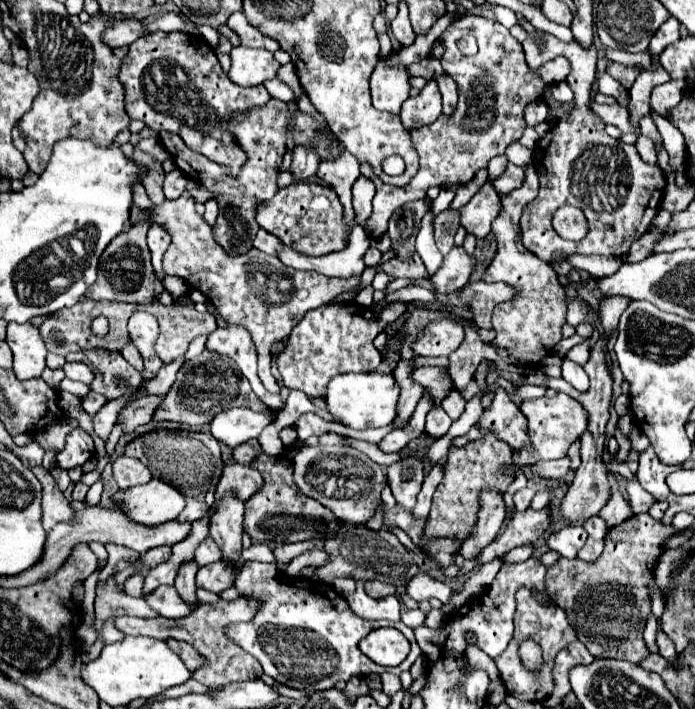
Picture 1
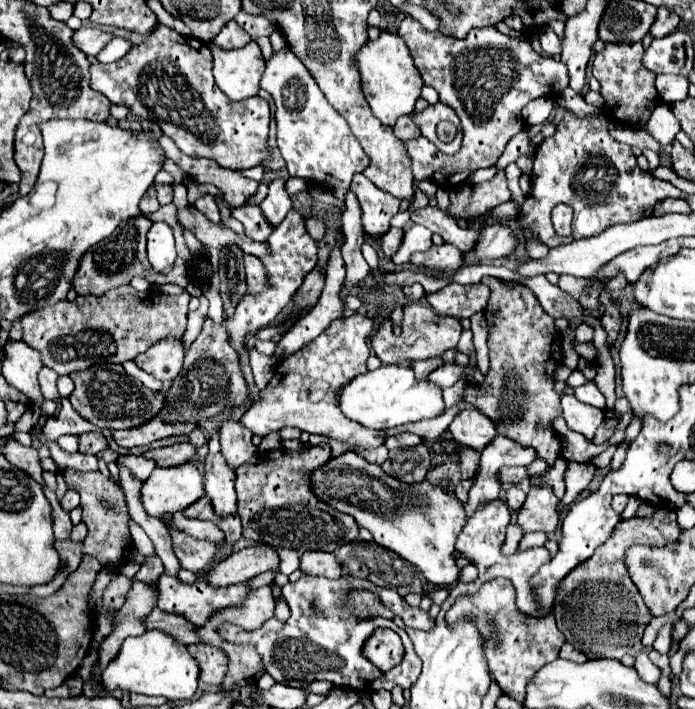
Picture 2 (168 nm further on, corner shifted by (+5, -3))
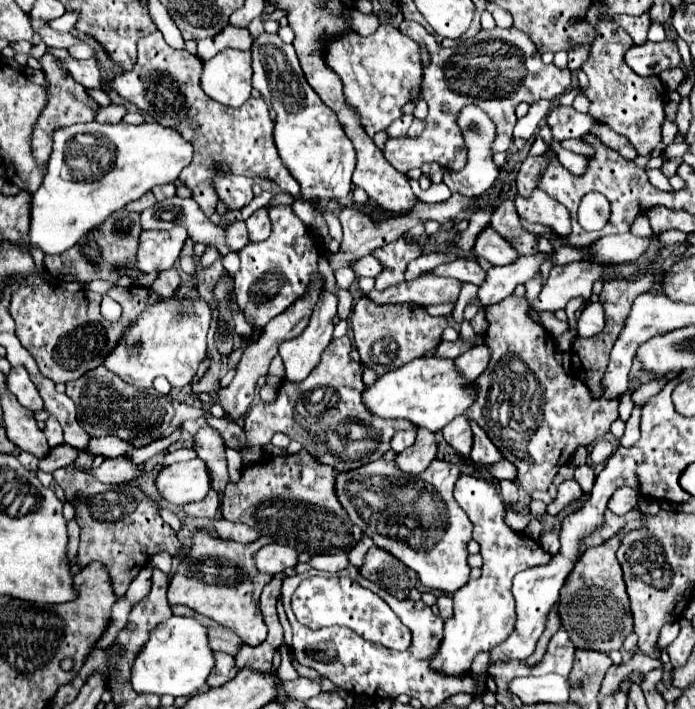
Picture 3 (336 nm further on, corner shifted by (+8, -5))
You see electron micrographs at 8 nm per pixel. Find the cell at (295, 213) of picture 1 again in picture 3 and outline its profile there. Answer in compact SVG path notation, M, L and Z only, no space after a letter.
M240 220L240 222L234 222L228 226L228 246L232 252L240 252L246 244L248 244L248 230L246 230L246 224Z

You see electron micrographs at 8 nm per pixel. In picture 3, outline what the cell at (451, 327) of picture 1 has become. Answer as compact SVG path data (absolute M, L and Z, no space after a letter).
M362 296L352 312L352 328L354 328L354 344L360 352L360 358L366 366L374 368L374 372L386 374L388 370L400 368L412 358L428 356L442 342L442 332L448 326L444 316L430 316L422 306L412 304L388 304L376 306L368 296Z

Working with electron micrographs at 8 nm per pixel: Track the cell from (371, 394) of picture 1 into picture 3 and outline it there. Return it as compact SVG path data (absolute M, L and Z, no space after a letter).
M424 356L412 360L384 376L378 376L372 386L364 388L364 406L384 420L410 420L414 426L432 432L442 430L450 420L464 414L474 402L474 382L462 378L454 370L454 360Z

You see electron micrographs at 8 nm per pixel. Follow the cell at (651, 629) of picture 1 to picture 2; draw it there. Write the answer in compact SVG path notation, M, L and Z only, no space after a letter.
M635 662L635 670L637 670L639 678L649 684L657 684L657 680L661 676L661 670L653 662Z

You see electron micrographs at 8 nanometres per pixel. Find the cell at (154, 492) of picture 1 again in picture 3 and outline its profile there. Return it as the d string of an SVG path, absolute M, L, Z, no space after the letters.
M200 458L164 466L156 478L160 496L174 504L184 506L188 502L202 500L210 490L210 476Z

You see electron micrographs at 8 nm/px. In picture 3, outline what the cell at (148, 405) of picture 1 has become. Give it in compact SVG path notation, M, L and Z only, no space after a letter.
M60 444L60 446L52 448L46 458L40 460L40 470L42 472L54 472L56 468L72 466L76 458L78 458L78 450L76 448L72 448L68 444Z

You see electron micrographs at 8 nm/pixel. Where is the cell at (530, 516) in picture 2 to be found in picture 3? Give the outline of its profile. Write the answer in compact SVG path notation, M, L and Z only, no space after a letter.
M508 296L498 304L486 308L488 330L484 334L484 344L488 346L492 360L488 368L476 380L476 402L472 402L472 410L468 410L468 418L474 420L480 428L486 430L490 440L498 446L506 460L510 460L518 468L518 482L528 496L534 492L548 492L558 470L568 464L578 446L590 446L594 440L610 432L612 422L618 418L620 400L604 400L592 398L588 386L584 386L578 378L572 378L562 364L554 358L556 344L548 330L534 322L530 316L530 304L526 298Z

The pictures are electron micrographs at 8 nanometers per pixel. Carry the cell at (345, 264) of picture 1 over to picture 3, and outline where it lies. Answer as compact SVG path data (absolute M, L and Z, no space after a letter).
M174 196L162 200L154 208L144 210L140 216L144 230L170 230L172 226L184 226L194 242L202 242L208 248L214 246L220 256L230 252L226 244L226 228L214 224L192 198L182 200Z

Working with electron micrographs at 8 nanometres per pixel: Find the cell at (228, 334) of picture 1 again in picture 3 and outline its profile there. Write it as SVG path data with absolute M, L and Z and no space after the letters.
M290 206L270 208L272 234L262 242L250 242L240 250L240 272L234 274L234 294L246 322L254 328L264 328L274 316L290 308L300 296L304 296L310 276L318 270L316 238L310 236L310 228L292 212Z

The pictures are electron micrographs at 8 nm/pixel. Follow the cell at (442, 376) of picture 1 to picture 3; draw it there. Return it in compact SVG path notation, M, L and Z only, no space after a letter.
M484 344L470 348L468 352L460 354L454 362L456 362L456 370L460 370L460 374L464 374L464 378L472 378L476 380L488 366L490 360L490 352Z

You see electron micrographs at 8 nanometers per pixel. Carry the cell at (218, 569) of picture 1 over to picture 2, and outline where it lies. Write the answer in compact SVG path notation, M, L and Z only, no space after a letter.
M259 544L259 546L249 546L243 548L211 570L205 572L207 580L215 586L229 586L229 584L239 584L247 582L257 574L263 574L267 570L277 570L279 568L279 554L273 546Z

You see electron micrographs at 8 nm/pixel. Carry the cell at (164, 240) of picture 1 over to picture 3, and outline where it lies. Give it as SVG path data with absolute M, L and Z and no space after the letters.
M182 226L172 230L144 230L140 234L136 268L144 272L164 272L176 262L188 234Z

